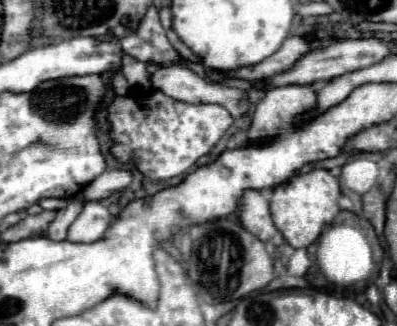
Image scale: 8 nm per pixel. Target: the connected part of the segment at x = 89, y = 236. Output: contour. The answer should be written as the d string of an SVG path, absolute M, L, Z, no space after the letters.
M87 202L79 218L71 224L67 240L79 244L103 240L107 234L107 226L113 226L115 220L117 218L101 202Z

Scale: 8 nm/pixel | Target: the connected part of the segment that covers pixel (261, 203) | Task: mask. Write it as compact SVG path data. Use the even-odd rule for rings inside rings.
M245 190L241 198L239 220L245 230L255 234L261 242L275 236L275 226L269 214L269 194L263 190Z

